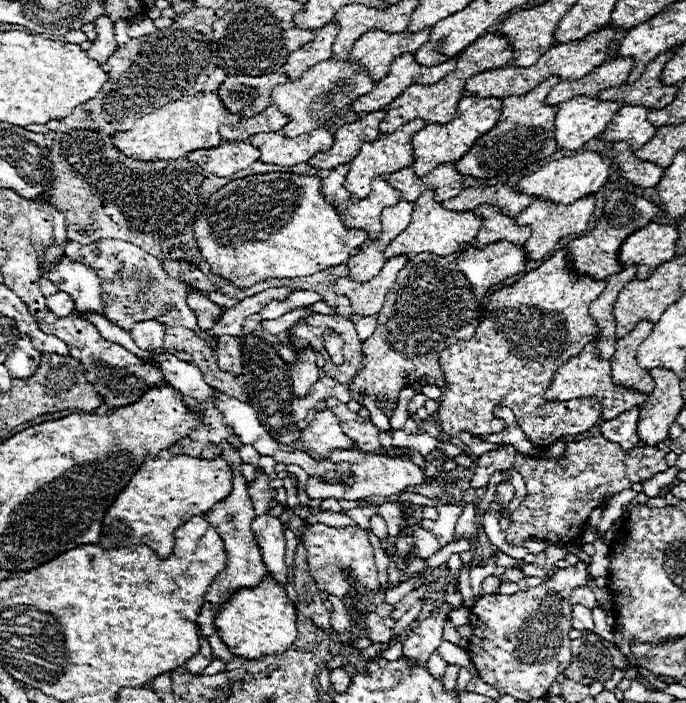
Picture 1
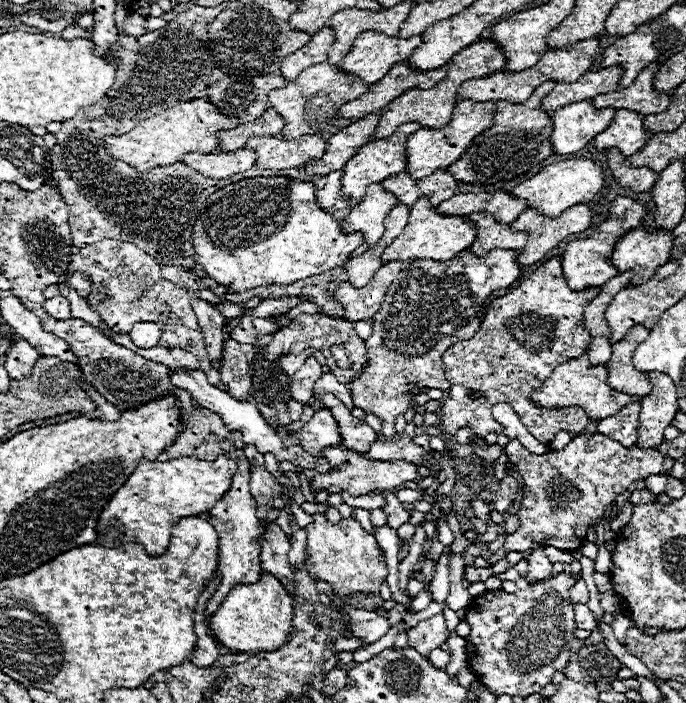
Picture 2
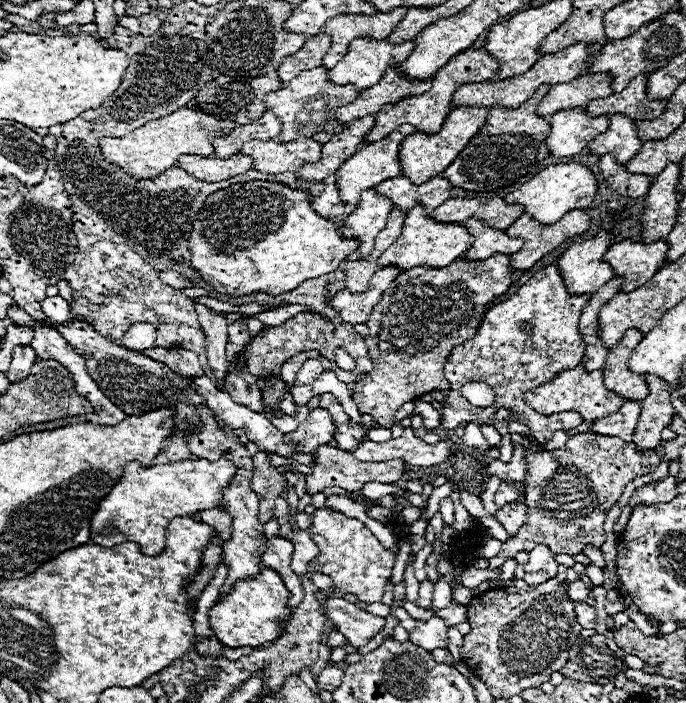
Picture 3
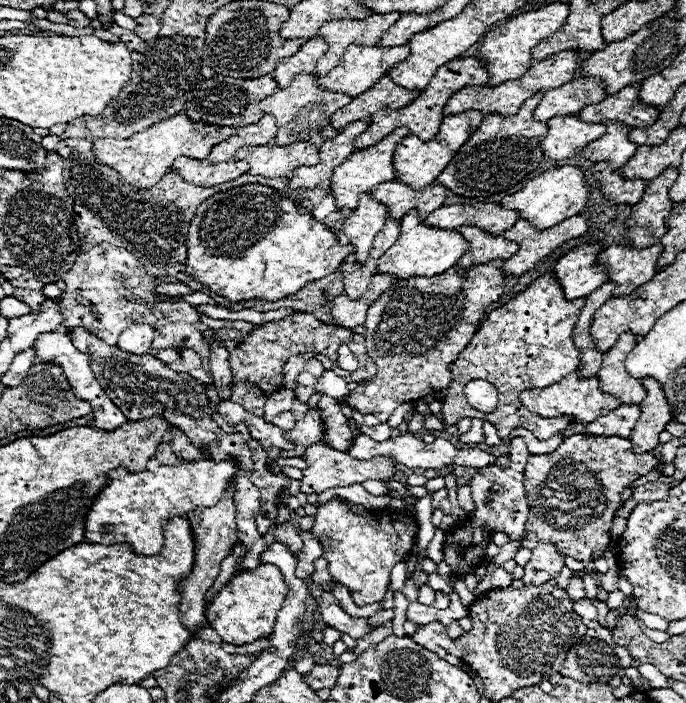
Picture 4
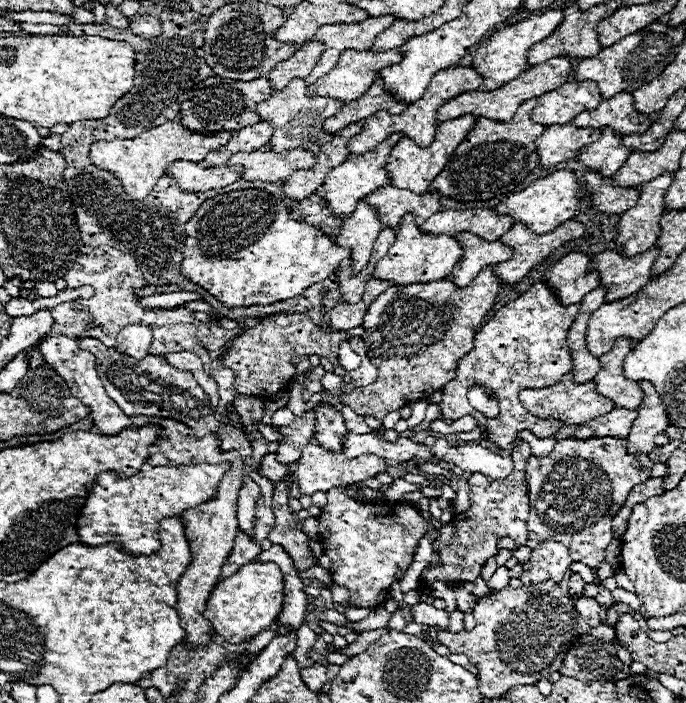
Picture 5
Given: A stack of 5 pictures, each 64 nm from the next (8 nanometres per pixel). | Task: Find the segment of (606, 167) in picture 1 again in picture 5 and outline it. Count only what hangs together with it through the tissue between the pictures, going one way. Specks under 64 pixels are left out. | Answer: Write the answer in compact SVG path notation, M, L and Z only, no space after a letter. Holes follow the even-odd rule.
M558 170L546 178L534 180L526 190L508 196L504 202L500 202L496 206L496 212L512 216L516 222L522 222L536 234L546 234L546 232L552 232L556 226L560 226L562 222L574 218L574 214L578 210L576 190L578 190L576 176L568 170Z

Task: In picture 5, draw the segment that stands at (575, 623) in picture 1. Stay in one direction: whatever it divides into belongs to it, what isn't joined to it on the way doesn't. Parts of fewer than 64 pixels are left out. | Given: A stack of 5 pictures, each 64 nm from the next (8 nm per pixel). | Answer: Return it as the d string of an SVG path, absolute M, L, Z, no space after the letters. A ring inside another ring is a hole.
M588 596L578 598L578 600L576 600L576 610L578 610L578 614L580 614L592 628L596 628L596 626L601 623L601 606L594 598L588 598Z

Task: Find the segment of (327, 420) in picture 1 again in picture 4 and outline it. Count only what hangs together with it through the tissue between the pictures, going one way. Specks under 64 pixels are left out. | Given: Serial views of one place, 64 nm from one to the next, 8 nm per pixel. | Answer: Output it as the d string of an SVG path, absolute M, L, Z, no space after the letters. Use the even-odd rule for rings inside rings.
M308 410L308 414L296 422L296 426L288 432L284 432L284 436L288 440L292 440L294 444L294 450L282 450L280 456L284 458L292 458L292 456L302 456L304 450L314 444L314 442L320 442L322 440L322 416L320 416L320 410Z

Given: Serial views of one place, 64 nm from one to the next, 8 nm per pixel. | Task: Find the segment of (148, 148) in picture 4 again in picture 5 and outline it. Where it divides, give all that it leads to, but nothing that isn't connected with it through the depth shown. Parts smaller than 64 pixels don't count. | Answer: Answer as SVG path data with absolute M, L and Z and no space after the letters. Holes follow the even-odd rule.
M170 120L170 122L166 122L158 128L152 128L144 134L140 134L138 138L110 140L110 142L98 140L98 142L92 144L90 160L100 170L112 172L122 182L124 190L132 198L142 200L144 196L148 196L148 192L158 182L158 178L162 178L166 174L166 168L172 162L176 162L176 160L200 162L200 160L206 158L208 152L220 150L220 146L224 146L224 142L228 142L228 138L230 138L230 132L218 132L218 134L212 134L212 136L192 134L190 130L184 130L184 126L178 120Z

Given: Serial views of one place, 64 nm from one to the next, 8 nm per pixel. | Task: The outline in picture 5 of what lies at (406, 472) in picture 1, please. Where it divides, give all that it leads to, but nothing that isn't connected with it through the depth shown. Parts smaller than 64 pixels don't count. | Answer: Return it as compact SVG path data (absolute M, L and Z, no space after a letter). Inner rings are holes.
M310 442L304 446L302 456L298 462L292 462L286 466L286 476L288 480L296 482L302 490L302 494L312 496L314 492L328 492L332 486L342 486L342 484L354 484L354 482L364 482L366 478L374 478L376 472L384 472L384 458L372 458L372 456L360 456L360 458L346 458L342 452L332 454L318 446L316 442Z

